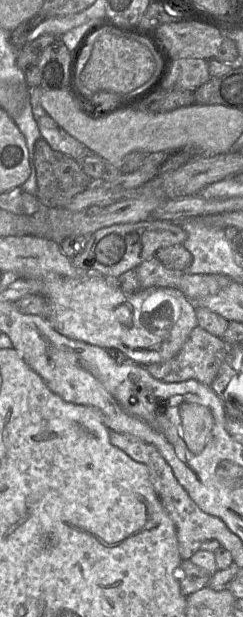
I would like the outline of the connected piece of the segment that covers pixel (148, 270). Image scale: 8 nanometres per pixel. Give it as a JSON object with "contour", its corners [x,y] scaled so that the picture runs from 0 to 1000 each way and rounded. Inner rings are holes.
{"contour":[[[634,415],[556,434],[572,468],[621,465],[733,467],[761,439],[695,436]]]}

